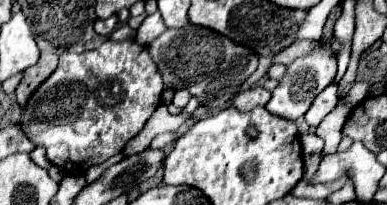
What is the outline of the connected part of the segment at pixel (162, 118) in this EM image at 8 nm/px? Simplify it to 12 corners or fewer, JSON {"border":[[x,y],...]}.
{"border":[[166,105],[154,111],[124,155],[142,153],[156,135],[176,131],[190,115],[170,115]]}

